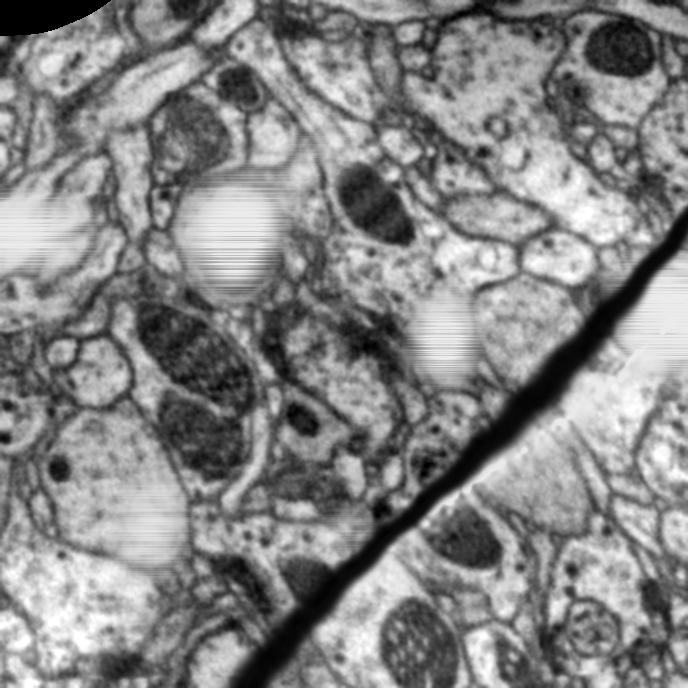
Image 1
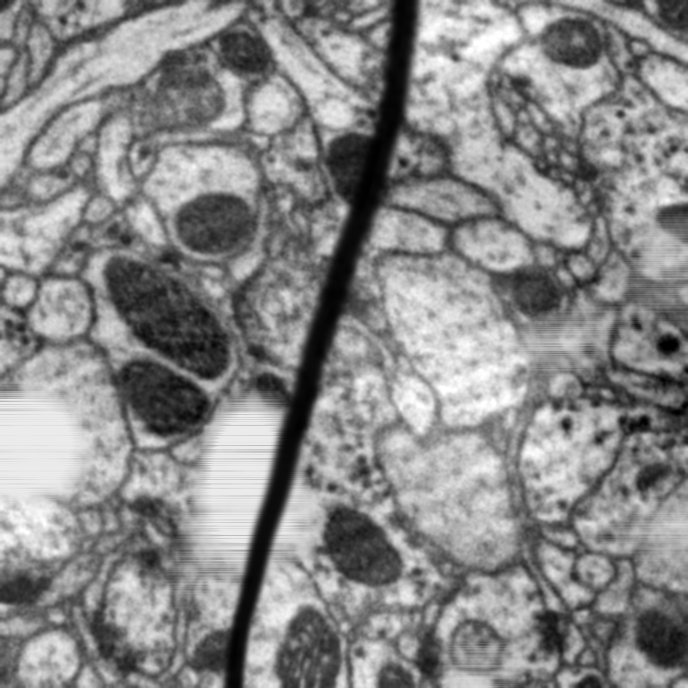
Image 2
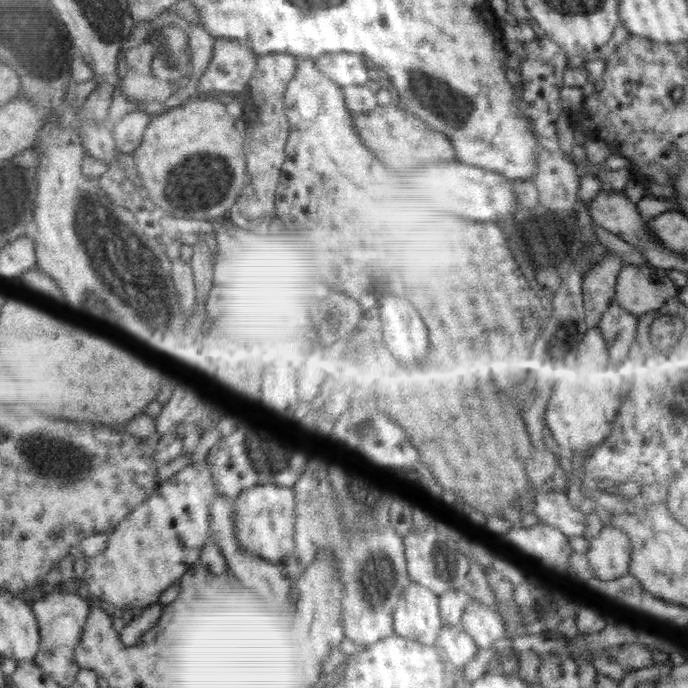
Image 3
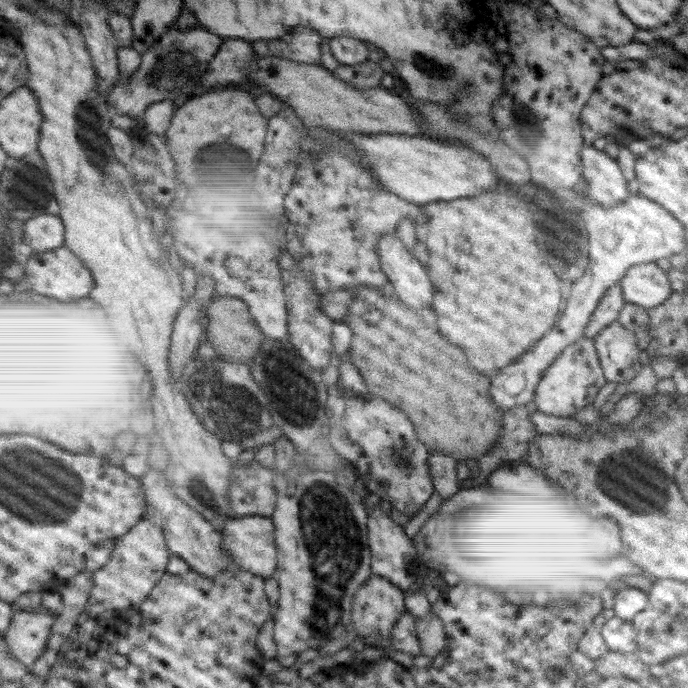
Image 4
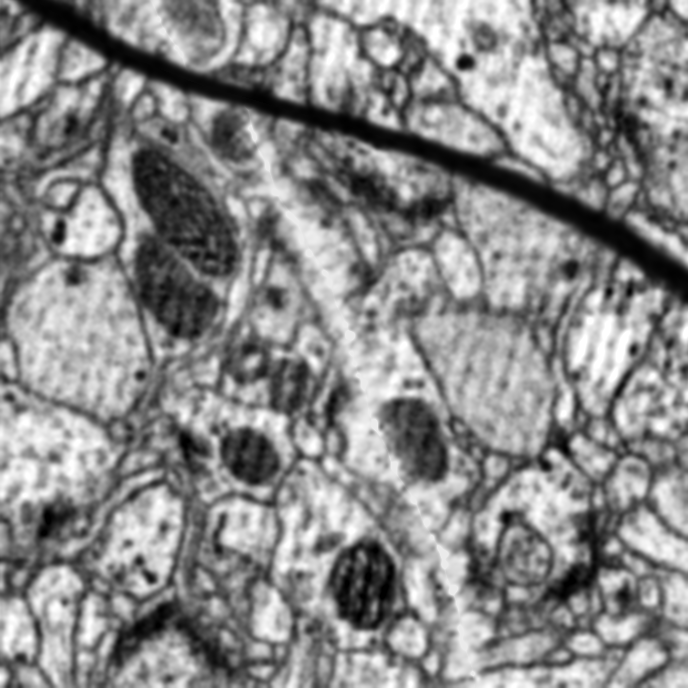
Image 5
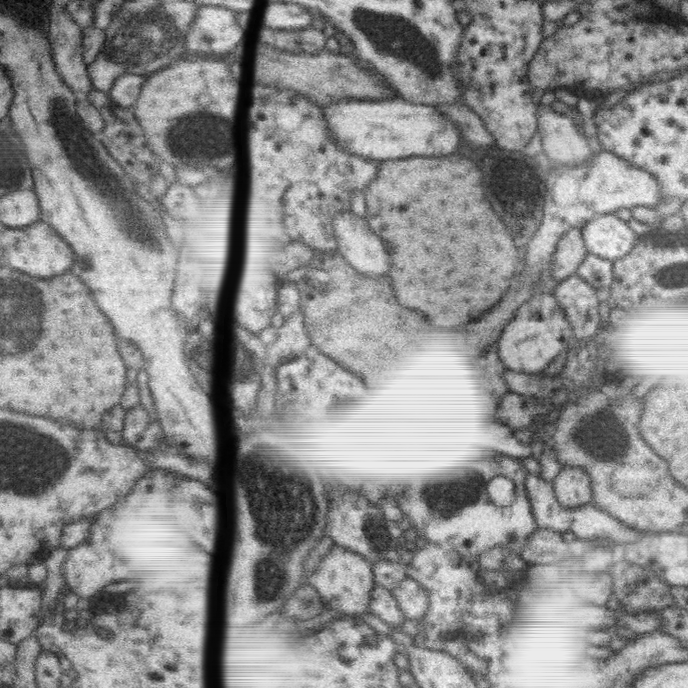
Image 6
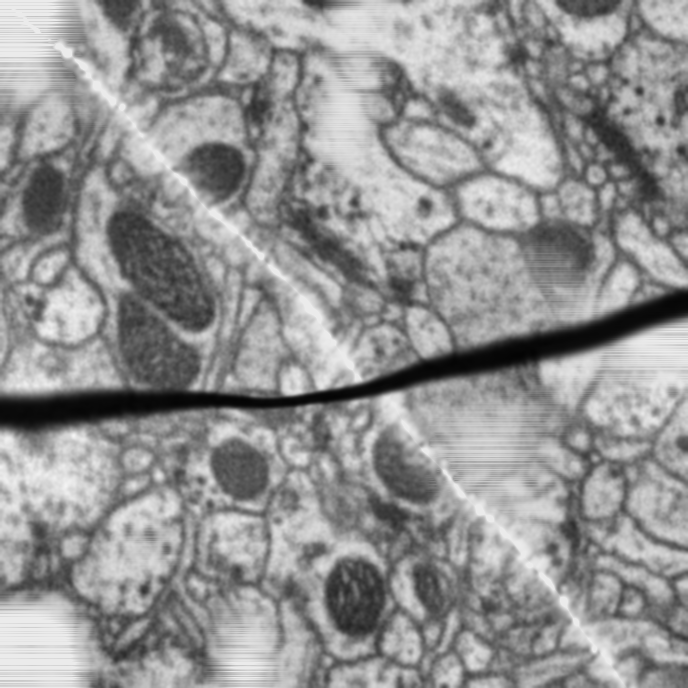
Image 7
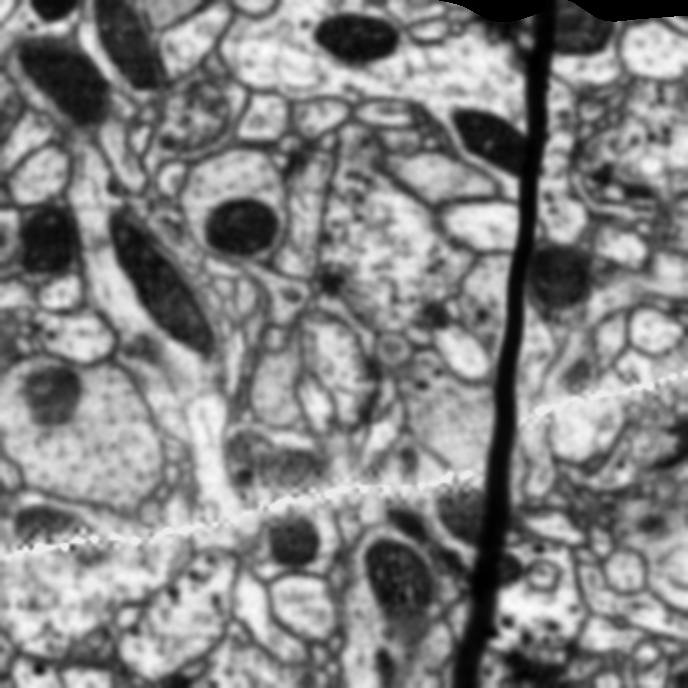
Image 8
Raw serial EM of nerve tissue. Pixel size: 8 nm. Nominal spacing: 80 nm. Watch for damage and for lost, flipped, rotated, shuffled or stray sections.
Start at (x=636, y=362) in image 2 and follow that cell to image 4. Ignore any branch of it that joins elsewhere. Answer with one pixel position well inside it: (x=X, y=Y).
(x=647, y=285)

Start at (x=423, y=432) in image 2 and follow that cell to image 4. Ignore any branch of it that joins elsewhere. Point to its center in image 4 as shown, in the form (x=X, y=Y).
(x=410, y=280)

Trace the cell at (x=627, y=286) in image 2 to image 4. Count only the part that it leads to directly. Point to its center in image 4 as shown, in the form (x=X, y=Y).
(x=611, y=303)

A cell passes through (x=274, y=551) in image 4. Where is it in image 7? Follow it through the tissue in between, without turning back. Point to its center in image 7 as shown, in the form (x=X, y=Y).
(x=233, y=547)

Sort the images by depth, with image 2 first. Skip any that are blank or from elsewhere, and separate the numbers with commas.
2, 1, 5, 7, 3, 8, 6, 4

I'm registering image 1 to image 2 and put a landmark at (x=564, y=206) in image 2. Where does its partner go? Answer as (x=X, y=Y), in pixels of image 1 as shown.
(x=630, y=210)

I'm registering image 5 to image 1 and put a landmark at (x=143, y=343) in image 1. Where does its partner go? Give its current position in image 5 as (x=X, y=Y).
(x=138, y=197)

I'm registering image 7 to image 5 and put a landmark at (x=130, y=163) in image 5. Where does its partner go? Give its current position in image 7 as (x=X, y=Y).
(x=108, y=234)

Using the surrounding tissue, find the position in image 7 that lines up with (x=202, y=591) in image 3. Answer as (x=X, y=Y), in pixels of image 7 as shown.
(x=184, y=604)

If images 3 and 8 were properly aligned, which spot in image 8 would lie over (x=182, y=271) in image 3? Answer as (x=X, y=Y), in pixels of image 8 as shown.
(x=229, y=313)

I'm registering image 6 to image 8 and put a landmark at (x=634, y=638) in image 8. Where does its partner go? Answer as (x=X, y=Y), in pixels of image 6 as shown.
(x=583, y=549)

